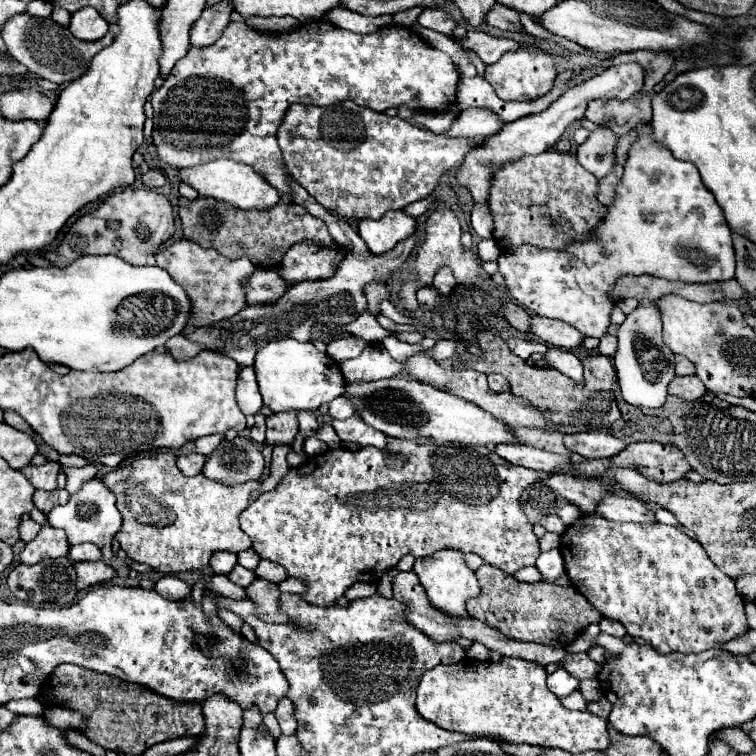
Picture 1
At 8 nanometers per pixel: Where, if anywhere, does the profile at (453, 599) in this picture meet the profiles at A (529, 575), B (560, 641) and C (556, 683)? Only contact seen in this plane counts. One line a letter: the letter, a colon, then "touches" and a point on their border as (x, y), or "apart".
A: apart
B: touches (475, 597)
C: apart

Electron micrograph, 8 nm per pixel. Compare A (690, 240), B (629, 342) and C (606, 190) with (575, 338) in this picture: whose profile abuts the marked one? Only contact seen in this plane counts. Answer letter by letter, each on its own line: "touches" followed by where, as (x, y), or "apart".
A: touches (561, 320)
B: apart
C: apart

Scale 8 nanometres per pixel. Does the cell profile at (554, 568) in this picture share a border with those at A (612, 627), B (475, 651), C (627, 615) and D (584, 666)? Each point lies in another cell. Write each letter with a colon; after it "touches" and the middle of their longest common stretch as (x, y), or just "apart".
A: apart
B: apart
C: touches (563, 559)
D: apart

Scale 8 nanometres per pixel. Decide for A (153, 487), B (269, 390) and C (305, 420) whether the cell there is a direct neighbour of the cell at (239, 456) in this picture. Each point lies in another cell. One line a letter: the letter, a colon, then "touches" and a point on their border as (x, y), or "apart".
A: touches (227, 485)
B: apart
C: apart

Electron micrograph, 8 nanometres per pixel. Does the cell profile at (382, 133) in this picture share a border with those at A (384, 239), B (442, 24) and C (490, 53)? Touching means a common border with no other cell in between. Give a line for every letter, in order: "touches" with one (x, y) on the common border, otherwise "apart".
A: touches (380, 217)
B: apart
C: apart

